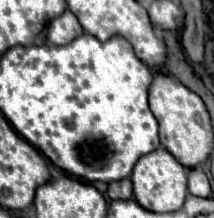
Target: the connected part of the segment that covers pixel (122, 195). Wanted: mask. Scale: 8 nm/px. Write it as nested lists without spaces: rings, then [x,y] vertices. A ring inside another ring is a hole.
[[[125,179],[125,181],[115,181],[115,183],[109,183],[109,191],[107,191],[109,199],[113,201],[127,201],[133,197],[133,187],[131,187],[131,181]]]

